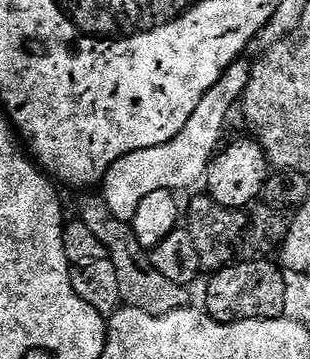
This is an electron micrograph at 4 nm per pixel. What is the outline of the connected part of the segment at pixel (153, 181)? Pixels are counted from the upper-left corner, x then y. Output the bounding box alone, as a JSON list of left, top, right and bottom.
[102,59,250,223]

